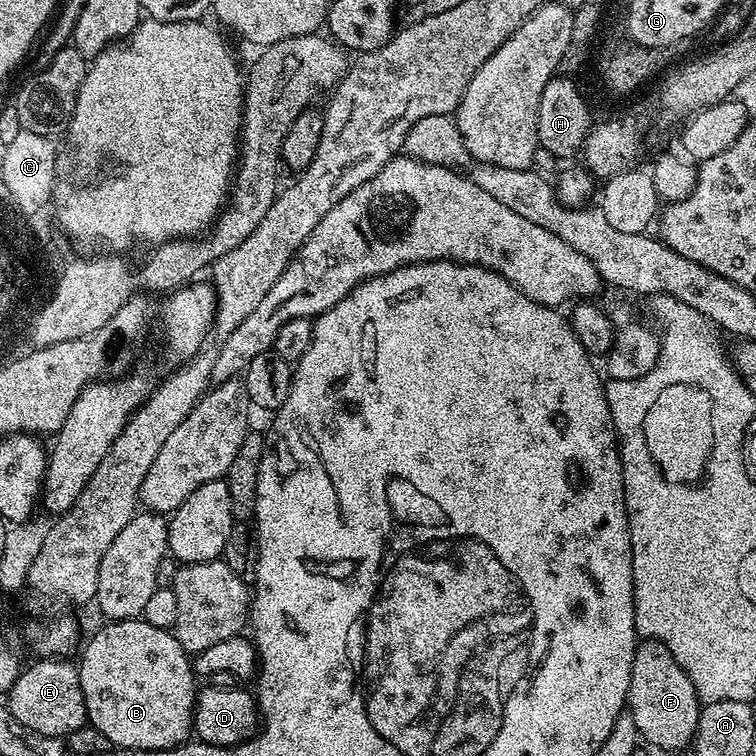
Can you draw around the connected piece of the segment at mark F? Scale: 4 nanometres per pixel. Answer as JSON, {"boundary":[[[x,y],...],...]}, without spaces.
{"boundary":[[[641,639],[634,654],[626,705],[626,712],[634,718],[639,739],[664,752],[676,752],[687,744],[689,747],[700,721],[701,707],[694,682],[690,682],[686,670],[682,670],[682,666],[674,662],[674,654],[670,654],[670,650],[666,650],[660,640]]]}

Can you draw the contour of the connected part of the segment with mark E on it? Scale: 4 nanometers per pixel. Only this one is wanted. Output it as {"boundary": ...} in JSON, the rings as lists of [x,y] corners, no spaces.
{"boundary":[[[36,658],[32,665],[25,667],[14,682],[12,689],[6,694],[6,703],[10,714],[22,726],[34,730],[38,734],[66,738],[74,730],[88,724],[88,711],[82,694],[80,669],[68,658]]]}

